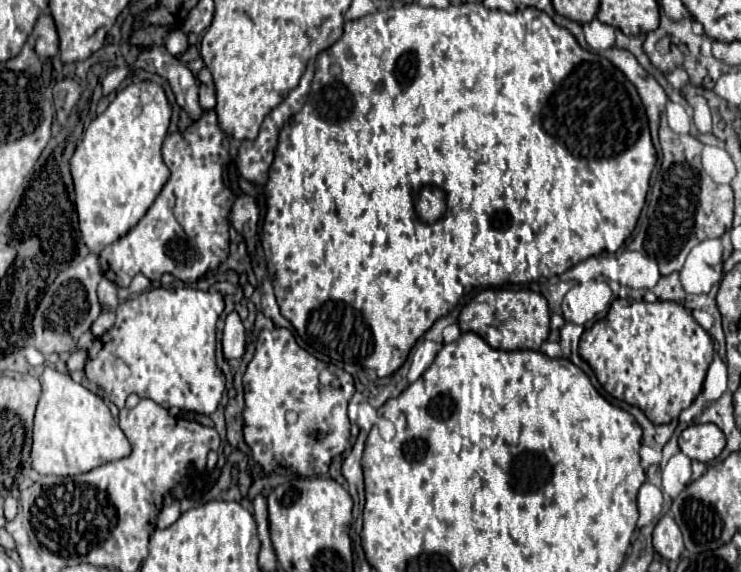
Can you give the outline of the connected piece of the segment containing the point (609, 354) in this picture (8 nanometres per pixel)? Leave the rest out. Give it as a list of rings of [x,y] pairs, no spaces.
[[[615,298],[607,316],[597,320],[589,330],[583,332],[579,354],[589,362],[601,386],[617,400],[625,400],[639,410],[645,410],[653,422],[671,422],[681,410],[691,406],[695,396],[703,388],[707,368],[713,360],[713,338],[695,322],[689,310],[675,302],[635,302],[631,298]]]

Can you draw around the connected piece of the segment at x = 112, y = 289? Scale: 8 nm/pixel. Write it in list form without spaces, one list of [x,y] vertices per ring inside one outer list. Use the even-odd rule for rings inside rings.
[[[103,278],[101,282],[99,282],[99,290],[97,290],[97,294],[99,294],[99,300],[101,302],[105,302],[105,304],[109,304],[109,306],[117,306],[117,286],[113,284],[113,282],[109,282],[107,278]]]

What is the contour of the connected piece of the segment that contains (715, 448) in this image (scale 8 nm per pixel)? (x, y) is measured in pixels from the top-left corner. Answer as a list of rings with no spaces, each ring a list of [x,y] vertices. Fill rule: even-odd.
[[[691,424],[681,432],[679,448],[691,460],[709,464],[725,448],[725,434],[713,424]]]

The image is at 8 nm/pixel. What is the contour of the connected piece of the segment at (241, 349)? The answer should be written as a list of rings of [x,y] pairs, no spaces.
[[[231,312],[225,320],[225,328],[223,328],[223,354],[227,360],[239,360],[245,354],[245,344],[247,344],[247,336],[245,336],[245,328],[239,320],[237,312]]]

